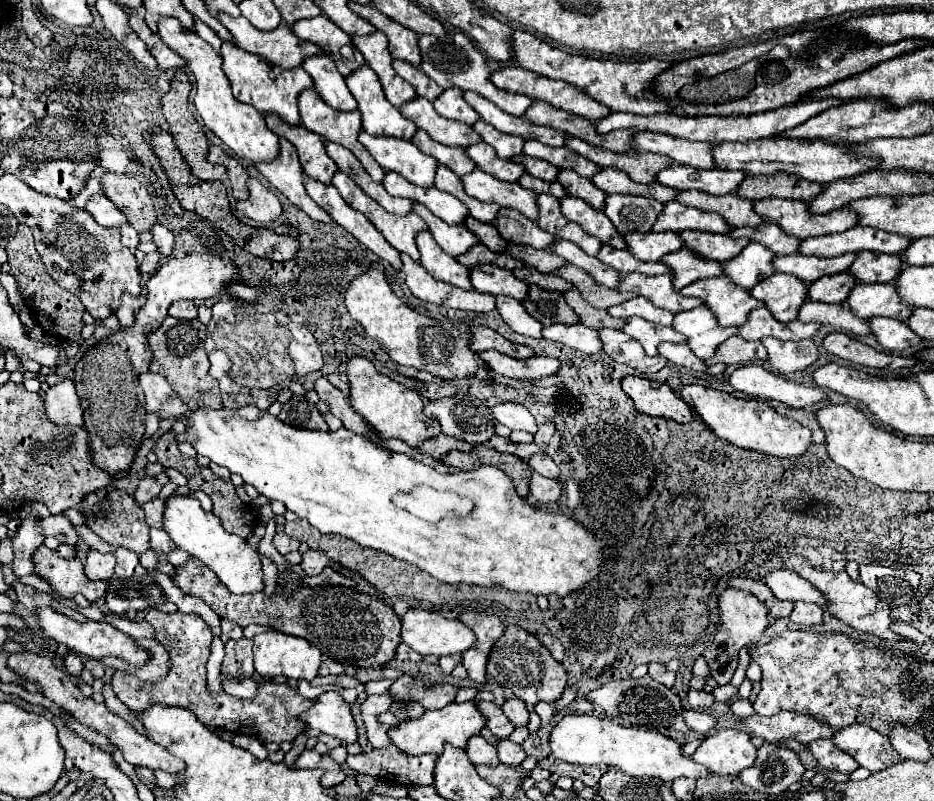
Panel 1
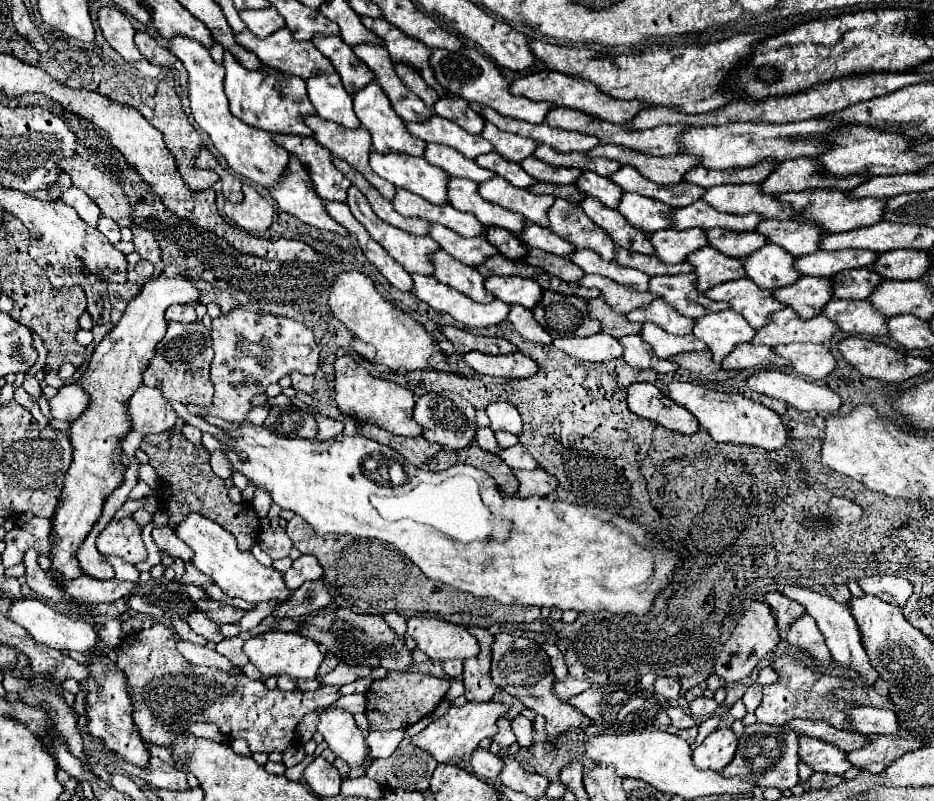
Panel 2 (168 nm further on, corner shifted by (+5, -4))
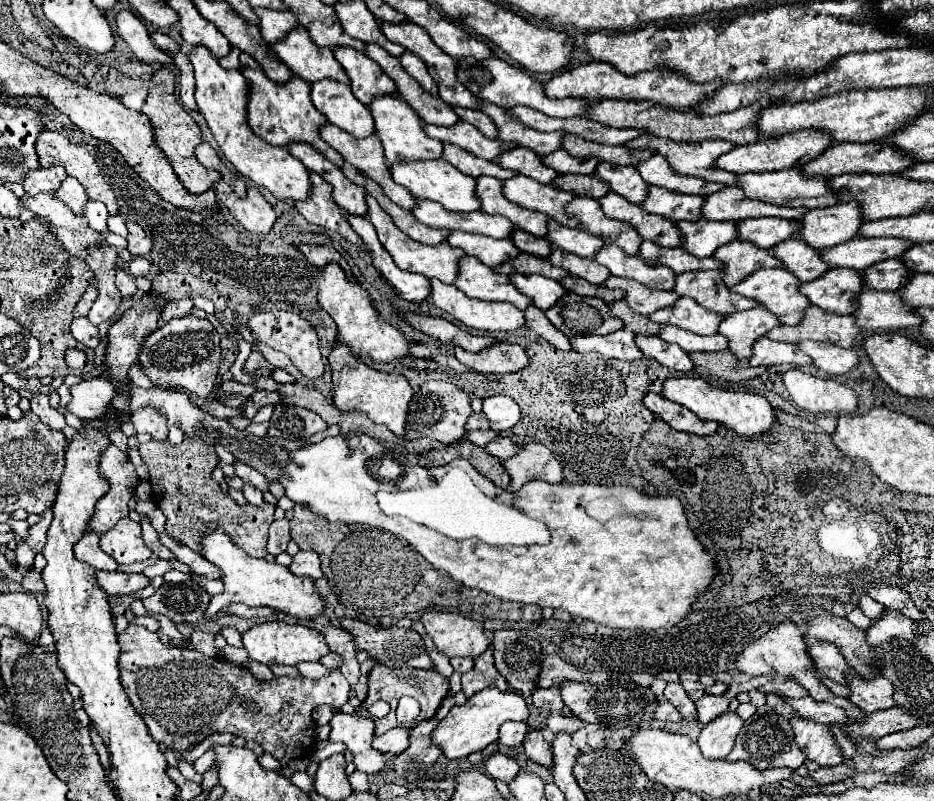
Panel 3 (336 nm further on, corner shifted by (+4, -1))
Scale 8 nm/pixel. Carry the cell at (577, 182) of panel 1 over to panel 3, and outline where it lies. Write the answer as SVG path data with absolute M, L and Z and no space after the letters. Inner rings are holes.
M599 163L595 175L611 185L611 191L623 195L631 203L643 203L643 197L647 197L647 181L639 177L639 171L633 165L619 167L611 163Z

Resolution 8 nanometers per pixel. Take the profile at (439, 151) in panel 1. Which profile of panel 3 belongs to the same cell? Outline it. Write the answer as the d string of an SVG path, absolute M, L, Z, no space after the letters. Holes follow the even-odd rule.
M443 143L443 159L447 159L451 165L455 165L459 171L463 171L465 175L471 175L471 177L489 175L489 177L497 177L501 181L507 181L509 177L515 177L515 171L503 169L501 165L497 165L493 161L479 159L479 157L463 151L461 147L451 145L451 143Z

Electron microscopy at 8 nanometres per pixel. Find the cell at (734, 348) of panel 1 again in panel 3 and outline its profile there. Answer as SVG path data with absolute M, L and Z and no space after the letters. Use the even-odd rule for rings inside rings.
M761 337L755 345L753 345L753 357L749 359L749 363L753 367L765 365L811 365L811 357L807 357L803 351L797 349L797 345L793 343L781 343L781 341L773 341L769 337Z

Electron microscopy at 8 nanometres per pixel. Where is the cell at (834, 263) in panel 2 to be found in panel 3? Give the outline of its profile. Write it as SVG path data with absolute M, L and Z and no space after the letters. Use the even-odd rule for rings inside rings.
M875 237L875 241L847 241L823 251L823 261L831 267L851 267L857 271L865 271L871 265L903 257L907 249L911 249L911 241L899 241L895 237Z

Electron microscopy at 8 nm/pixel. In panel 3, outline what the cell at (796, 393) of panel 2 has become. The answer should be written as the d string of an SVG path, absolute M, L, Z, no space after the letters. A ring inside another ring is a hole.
M795 369L783 375L783 383L793 401L807 411L847 415L855 413L859 407L857 393L835 379L821 379Z

